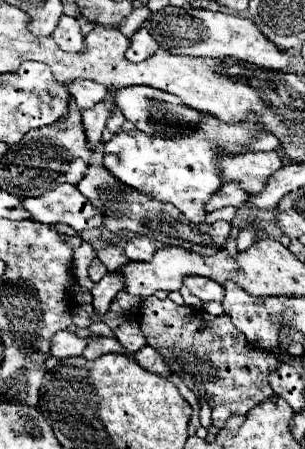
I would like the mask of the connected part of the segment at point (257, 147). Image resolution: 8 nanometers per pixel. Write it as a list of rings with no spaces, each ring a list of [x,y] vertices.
[[[266,133],[264,137],[256,137],[250,143],[250,151],[276,151],[276,149],[280,149],[280,143],[270,133]]]

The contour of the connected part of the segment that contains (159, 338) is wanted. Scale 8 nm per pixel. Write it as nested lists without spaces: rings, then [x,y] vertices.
[[[156,295],[146,297],[138,311],[146,345],[162,355],[170,371],[178,375],[194,395],[208,401],[214,427],[222,429],[228,417],[246,415],[258,403],[274,399],[274,391],[266,377],[278,361],[272,353],[250,347],[244,333],[234,327],[230,317],[214,317],[204,309],[176,305],[170,299],[158,299]]]

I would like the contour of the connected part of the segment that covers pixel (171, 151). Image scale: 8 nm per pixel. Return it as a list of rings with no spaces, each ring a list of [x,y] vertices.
[[[202,113],[202,123],[196,129],[188,131],[184,137],[160,139],[150,137],[142,131],[116,133],[104,147],[102,165],[118,181],[132,187],[134,191],[152,195],[152,199],[162,203],[172,203],[188,217],[188,221],[202,223],[206,215],[206,199],[220,189],[220,171],[214,165],[214,161],[218,159],[216,147],[224,147],[232,155],[244,153],[244,145],[258,133],[262,131],[256,129],[254,117],[240,125],[228,125],[212,115]]]

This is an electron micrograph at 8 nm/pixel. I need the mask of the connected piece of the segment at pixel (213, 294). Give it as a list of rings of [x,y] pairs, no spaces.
[[[190,275],[190,277],[184,277],[184,285],[190,289],[192,295],[200,297],[202,301],[222,301],[224,297],[224,287],[220,283],[210,281],[208,277]]]

